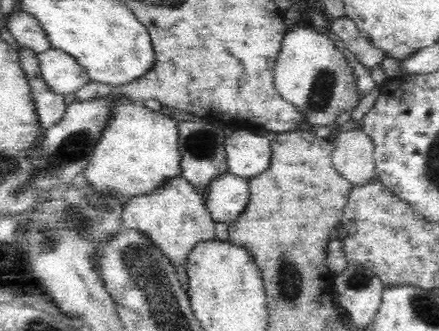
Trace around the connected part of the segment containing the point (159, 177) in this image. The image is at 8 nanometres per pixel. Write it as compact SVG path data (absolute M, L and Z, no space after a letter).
M124 98L117 102L115 114L108 120L108 126L104 128L102 136L103 138L95 146L91 160L81 177L82 180L89 182L97 194L129 200L141 195L152 194L153 191L164 186L169 179L177 178L182 174L182 156L178 148L178 120L167 117L160 111L149 109L144 101L129 102L129 98Z

